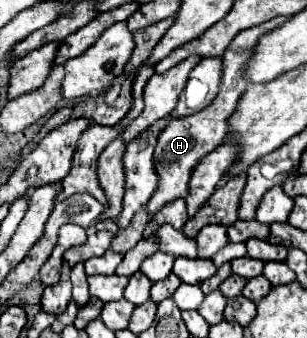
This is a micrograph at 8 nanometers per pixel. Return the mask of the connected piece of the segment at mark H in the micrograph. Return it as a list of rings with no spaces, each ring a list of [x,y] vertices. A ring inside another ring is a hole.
[[[276,17],[272,21],[266,21],[264,25],[256,25],[256,29],[244,29],[244,33],[238,33],[222,55],[222,61],[224,61],[222,85],[220,85],[220,91],[214,97],[214,101],[206,109],[202,109],[194,115],[170,119],[168,125],[160,131],[158,143],[154,149],[158,187],[152,193],[150,201],[146,203],[148,215],[154,215],[160,207],[164,207],[166,203],[170,203],[174,199],[184,199],[188,193],[190,173],[192,173],[196,161],[200,161],[200,157],[204,157],[206,153],[210,153],[214,147],[218,147],[220,143],[224,143],[228,139],[228,117],[230,117],[230,113],[234,113],[236,101],[238,101],[240,93],[246,89],[244,77],[240,77],[240,69],[244,69],[244,61],[248,61],[248,57],[252,53],[252,45],[256,45],[256,41],[264,33],[268,33],[268,29],[276,29],[276,25],[282,25],[284,21],[286,21],[286,17]]]

